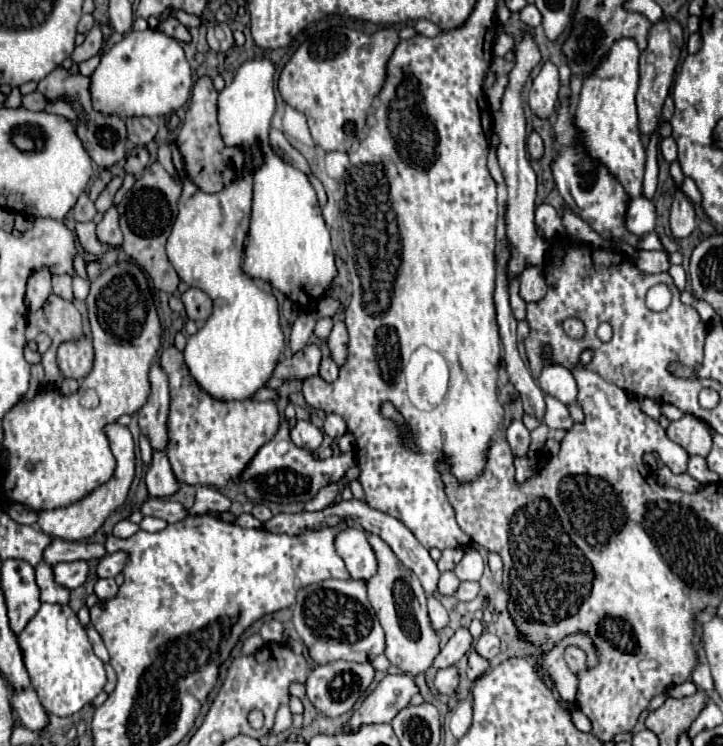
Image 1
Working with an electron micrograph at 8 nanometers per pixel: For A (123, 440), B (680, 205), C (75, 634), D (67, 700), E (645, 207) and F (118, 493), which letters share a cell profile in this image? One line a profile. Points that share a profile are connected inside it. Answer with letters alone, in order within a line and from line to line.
A F
B
C D
E

